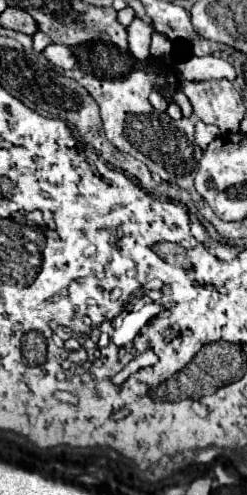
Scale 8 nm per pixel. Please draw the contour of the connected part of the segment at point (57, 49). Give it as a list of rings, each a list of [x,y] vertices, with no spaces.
[[[49,44],[49,46],[43,50],[43,56],[45,56],[51,64],[55,64],[55,66],[59,66],[59,68],[63,68],[63,70],[73,70],[75,64],[77,64],[77,60],[75,60],[75,56],[71,54],[71,50],[69,50],[67,46],[63,46],[63,44]]]

